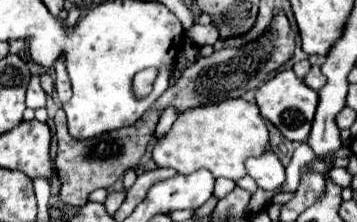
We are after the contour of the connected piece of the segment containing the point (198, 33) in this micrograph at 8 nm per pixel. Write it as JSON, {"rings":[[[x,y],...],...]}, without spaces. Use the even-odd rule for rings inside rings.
{"rings":[[[194,24],[194,26],[188,30],[188,38],[190,38],[190,42],[194,42],[196,46],[214,44],[214,42],[218,40],[218,30],[214,28],[214,24],[208,24],[208,26]]]}

